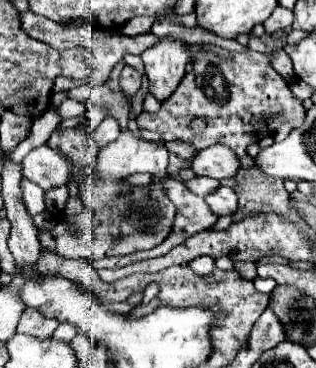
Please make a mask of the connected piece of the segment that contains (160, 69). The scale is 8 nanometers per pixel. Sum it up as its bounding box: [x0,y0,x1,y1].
[141,38,189,102]

